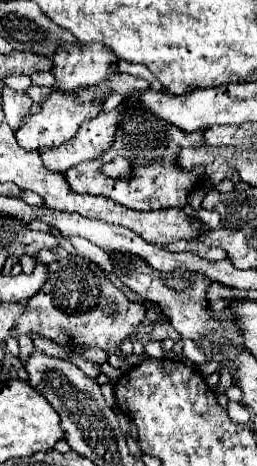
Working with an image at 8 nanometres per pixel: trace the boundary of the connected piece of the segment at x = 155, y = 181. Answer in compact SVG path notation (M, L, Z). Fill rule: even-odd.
M127 94L123 98L127 114L125 114L125 120L117 128L113 146L99 158L85 160L85 162L69 168L69 172L65 172L65 178L67 178L69 186L73 188L73 192L101 194L131 210L157 210L157 208L171 208L171 206L185 208L185 204L187 204L185 196L189 196L189 192L195 188L203 170L201 168L183 170L177 164L177 156L179 156L181 148L201 146L205 130L183 132L181 128L177 128L165 120L159 120L151 112L137 108L137 98L139 98L139 94ZM117 156L125 156L127 162L131 164L131 176L127 180L113 180L109 176L103 176L103 172L101 172L103 164L107 164L109 160L115 160Z

